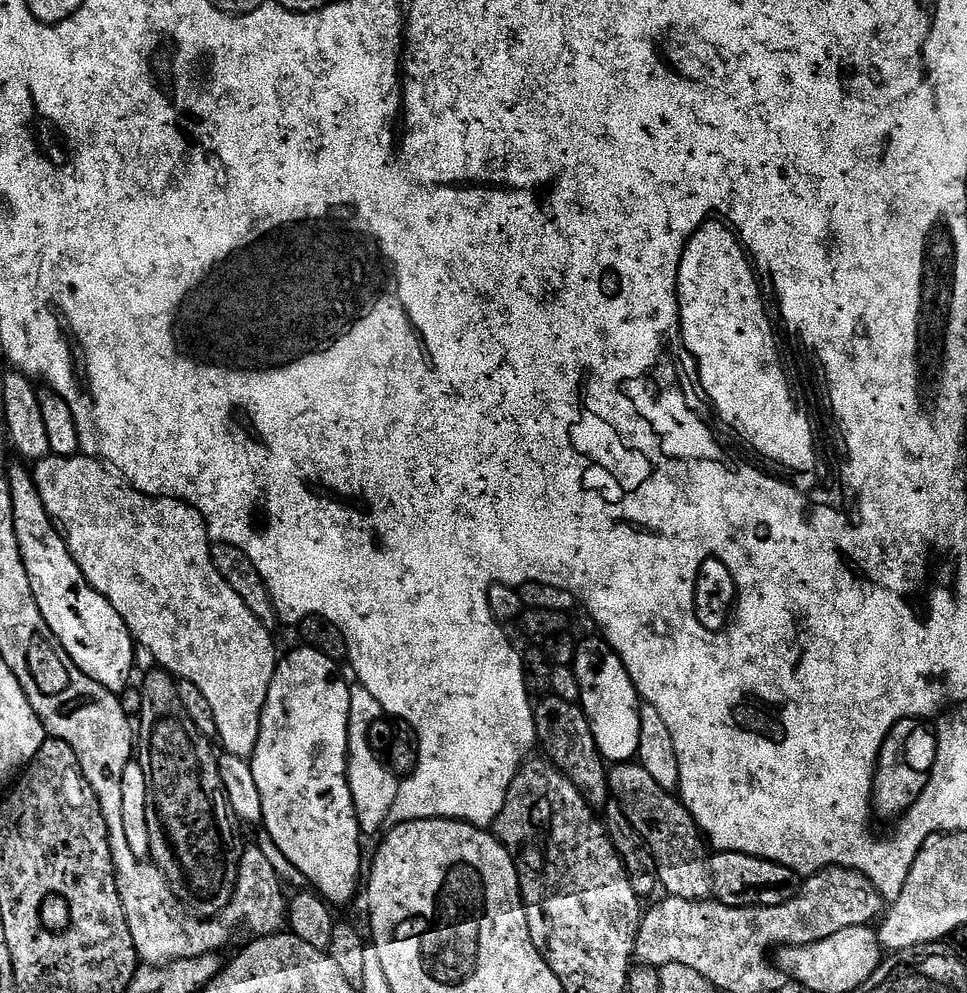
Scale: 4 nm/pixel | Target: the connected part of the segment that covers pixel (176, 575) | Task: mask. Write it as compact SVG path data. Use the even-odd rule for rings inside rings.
M83 454L48 456L44 460L35 461L31 473L38 494L42 498L42 506L46 506L52 519L62 529L64 538L68 541L68 548L78 562L86 582L90 582L90 586L94 586L94 590L98 590L98 594L102 594L102 598L106 598L106 602L110 602L110 606L114 606L114 610L118 610L122 622L126 622L126 626L130 630L133 641L143 651L145 648L168 671L165 673L171 674L177 681L183 682L185 680L186 683L193 684L200 691L201 698L208 703L208 708L212 711L212 720L216 723L216 732L220 735L220 744L224 747L223 751L227 755L248 760L258 746L258 736L262 726L262 710L266 706L266 694L270 694L270 682L276 673L278 655L276 656L276 644L272 641L273 633L266 626L262 626L262 622L258 622L258 618L254 618L254 614L250 614L250 606L246 606L246 602L242 602L242 598L238 598L238 594L234 594L234 590L230 590L226 578L222 578L222 574L218 574L212 557L213 541L209 537L204 516L195 506L183 504L181 500L166 500L139 492L135 486L128 483L111 467Z

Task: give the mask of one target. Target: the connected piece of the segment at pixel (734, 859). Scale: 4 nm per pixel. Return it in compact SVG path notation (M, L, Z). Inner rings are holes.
M716 852L712 861L714 896L717 901L735 908L782 906L801 895L802 877L773 860L737 852Z

